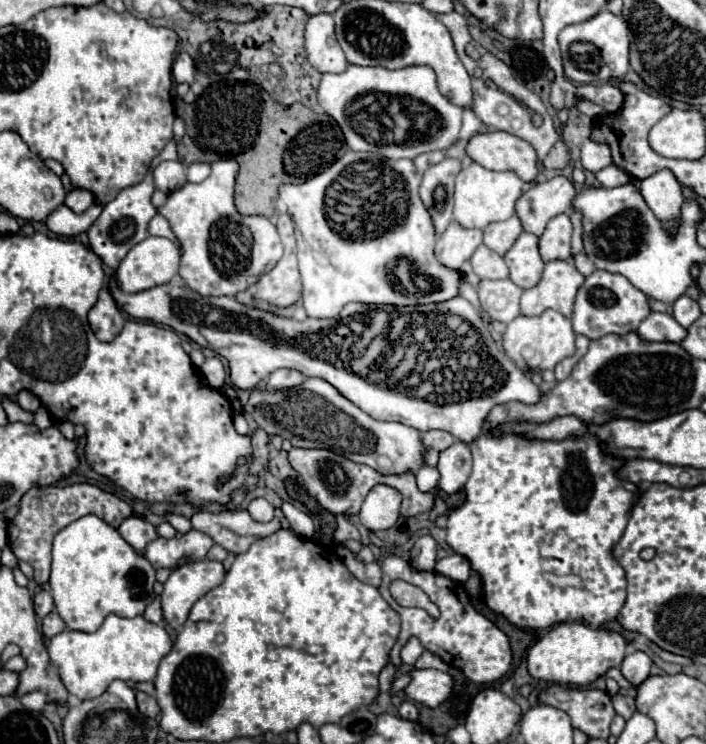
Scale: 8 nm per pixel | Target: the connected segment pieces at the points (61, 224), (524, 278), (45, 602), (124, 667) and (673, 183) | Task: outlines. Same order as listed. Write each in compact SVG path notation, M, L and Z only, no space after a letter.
M65 203L61 207L57 207L47 219L45 225L49 227L49 231L57 233L57 235L65 235L65 237L73 237L81 231L87 231L89 225L99 217L99 211L103 211L103 205L95 203L91 205L87 211L83 213L73 213Z
M521 233L519 239L505 255L505 263L509 267L509 279L521 289L535 287L543 273L543 259L539 255L539 239L531 233Z
M43 589L43 591L39 591L37 595L35 595L35 611L37 611L37 615L43 619L47 613L51 613L53 611L53 597L51 597L51 593L47 591L47 589Z
M109 615L105 619L105 623L95 631L95 633L81 633L81 631L71 631L65 629L63 633L55 635L49 641L49 659L51 663L57 667L57 673L63 681L63 685L67 687L67 691L75 697L79 697L81 701L85 699L95 699L99 695L105 693L105 689L109 687L111 681L121 679L121 681L153 681L157 675L157 665L159 661L171 651L171 639L167 635L167 631L161 625L155 625L151 621L147 621L145 617L137 615L133 619L125 619L125 617L117 617L117 615Z
M667 169L649 175L647 179L635 179L641 185L641 195L651 211L667 225L673 233L679 217L679 209L683 203L683 187L675 179L675 175Z

